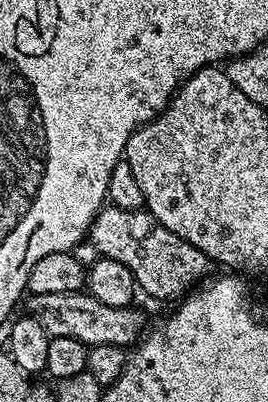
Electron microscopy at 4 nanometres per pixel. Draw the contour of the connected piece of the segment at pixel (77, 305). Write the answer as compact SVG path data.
M82 290L74 293L31 295L29 301L29 315L38 320L40 326L44 326L44 330L50 337L76 338L88 346L96 344L134 346L137 345L147 327L146 320L137 312L137 307L104 306L104 302L96 302L96 298L92 298Z

